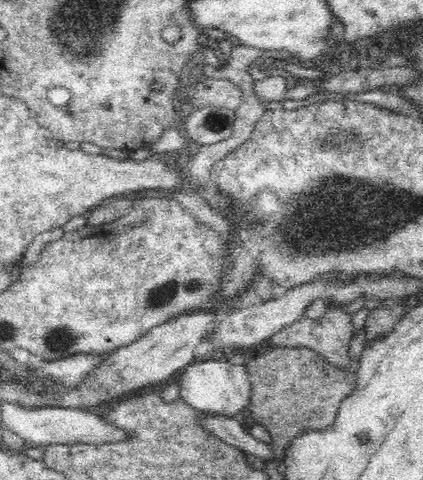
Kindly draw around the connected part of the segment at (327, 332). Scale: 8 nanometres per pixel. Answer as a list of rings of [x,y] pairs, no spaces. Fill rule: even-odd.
[[[327,306],[326,314],[322,314],[322,318],[308,318],[304,316],[284,327],[284,330],[276,332],[270,338],[270,346],[273,348],[308,348],[313,350],[316,354],[320,354],[320,358],[327,360],[330,364],[338,368],[354,369],[355,364],[350,362],[348,354],[348,346],[352,342],[353,337],[353,315],[346,311],[346,306]]]

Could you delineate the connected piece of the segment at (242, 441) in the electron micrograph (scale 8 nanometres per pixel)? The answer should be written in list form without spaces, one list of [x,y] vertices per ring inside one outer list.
[[[200,411],[198,423],[232,448],[238,448],[247,454],[259,456],[264,461],[276,458],[271,445],[256,439],[241,418],[228,418],[227,416]]]

